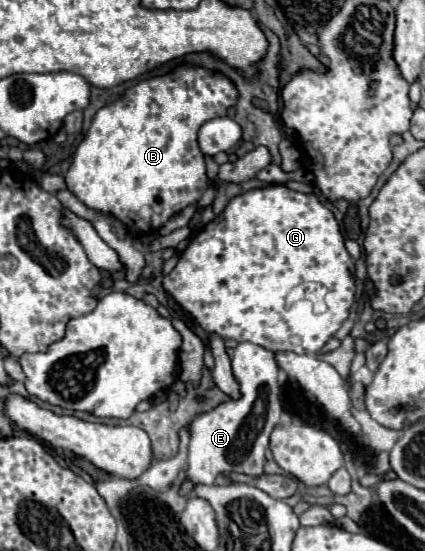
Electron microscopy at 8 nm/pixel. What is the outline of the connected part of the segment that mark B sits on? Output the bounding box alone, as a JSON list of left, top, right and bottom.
[65,66,237,234]

